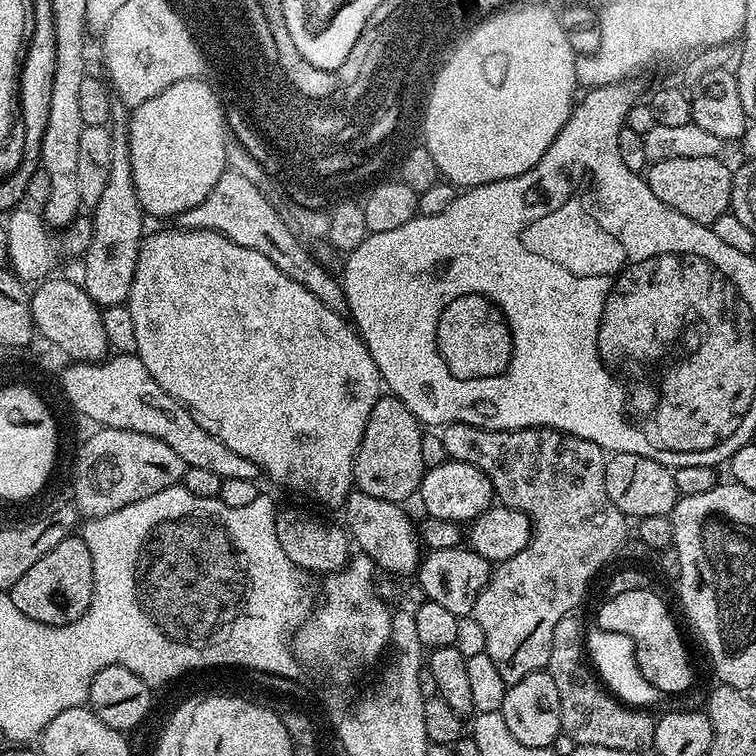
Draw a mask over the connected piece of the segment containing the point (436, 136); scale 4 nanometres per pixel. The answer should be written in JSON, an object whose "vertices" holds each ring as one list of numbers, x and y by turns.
{"vertices":[[520,6,513,13,499,16,496,20,488,21,484,28,480,28,479,32,476,32,476,35,472,36,472,39,468,40,459,52,456,52,455,59,452,59,451,63,448,63,442,71,435,73,433,80,436,81,433,84,431,81,430,91,427,93,428,142,431,144,433,156,436,156,436,160,440,161,440,165,436,168,437,173,445,181,449,181,456,186,475,186,521,176,526,170,535,168,536,163,542,158,542,154,546,154,550,142,554,142,554,138,570,118,574,107,574,97,578,92,578,83,575,76,575,64,578,56,576,52,572,53,572,48,574,49,573,41,564,30,561,17,557,13,555,16,548,8]]}

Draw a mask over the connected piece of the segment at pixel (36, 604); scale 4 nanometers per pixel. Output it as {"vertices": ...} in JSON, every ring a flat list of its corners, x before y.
{"vertices":[[79,535,67,536,50,554,38,558,22,578,10,589,14,606,26,614,26,618,34,618,34,622,43,624,69,624,90,606,90,598,94,590,94,562,86,542]]}

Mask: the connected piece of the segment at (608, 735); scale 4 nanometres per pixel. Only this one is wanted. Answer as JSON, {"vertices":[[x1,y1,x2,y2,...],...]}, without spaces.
{"vertices":[[569,614,554,626,554,638,550,646,550,658,546,671,554,678,554,686,558,689,558,710,560,711,560,731,570,734,576,745,589,744,602,746,610,750,626,750,636,754,639,748,652,748,652,739,656,729,656,720,648,717,647,711,633,707,619,700,598,679,597,673,586,663,585,625,580,625,579,615]]}

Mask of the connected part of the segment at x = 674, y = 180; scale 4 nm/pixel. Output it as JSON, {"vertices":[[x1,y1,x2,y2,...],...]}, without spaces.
{"vertices":[[719,155,710,158,666,158,666,162,651,162,646,168,646,179,654,198,666,206,686,214,699,224,711,225,729,211,732,203,733,169,720,161]]}

